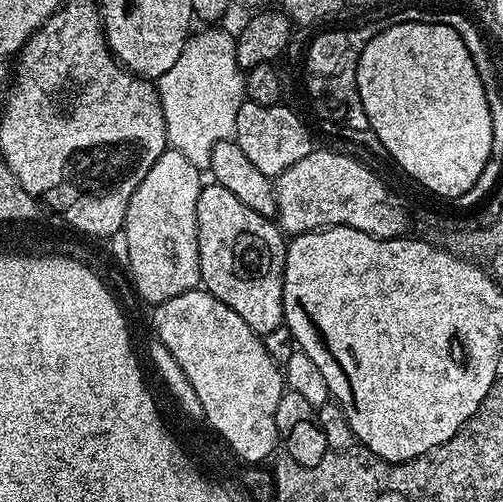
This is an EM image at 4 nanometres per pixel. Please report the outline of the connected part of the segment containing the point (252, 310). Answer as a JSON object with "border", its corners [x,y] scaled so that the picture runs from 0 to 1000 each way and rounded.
{"border":[[[427,367],[408,369],[394,390],[390,416],[394,446],[394,502],[398,504],[398,560],[404,576],[421,586],[449,614],[473,622],[489,645],[513,667],[545,661],[565,647],[565,502],[569,474],[555,448],[539,434],[513,430],[505,414],[489,414],[465,382]]]}

